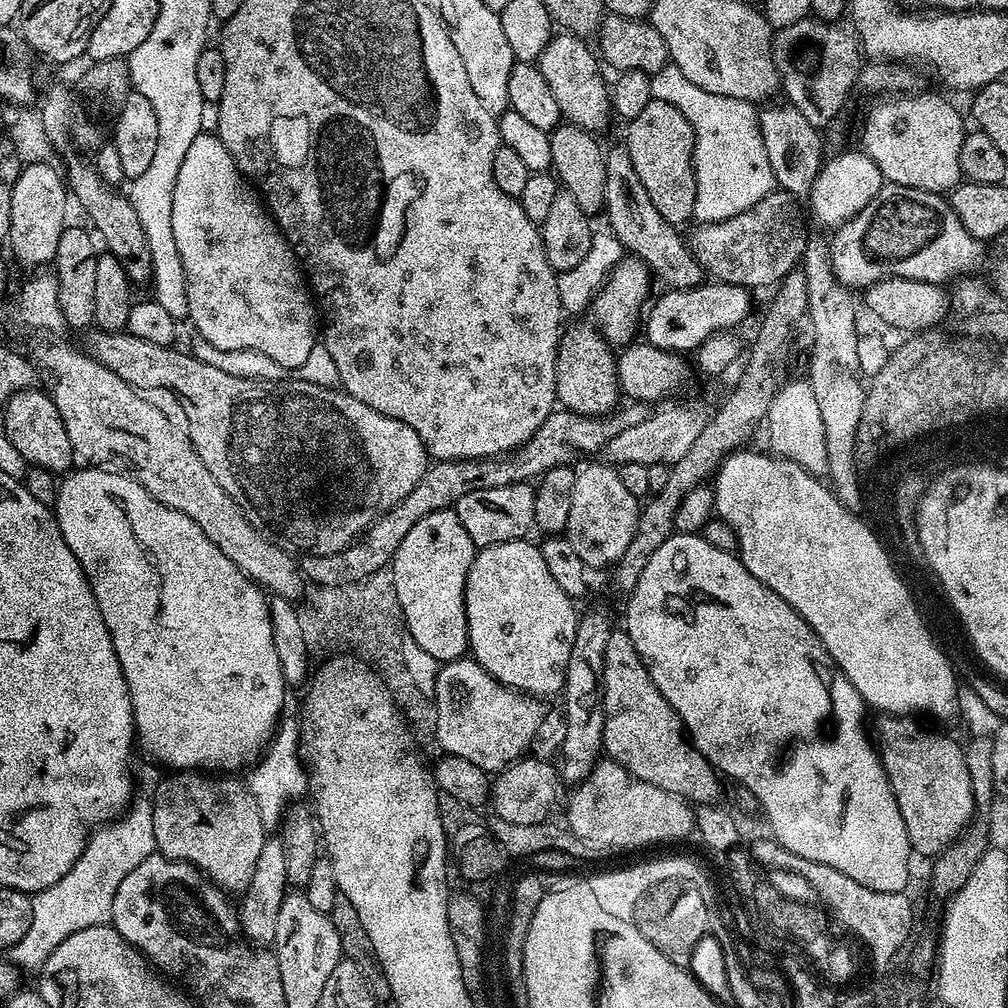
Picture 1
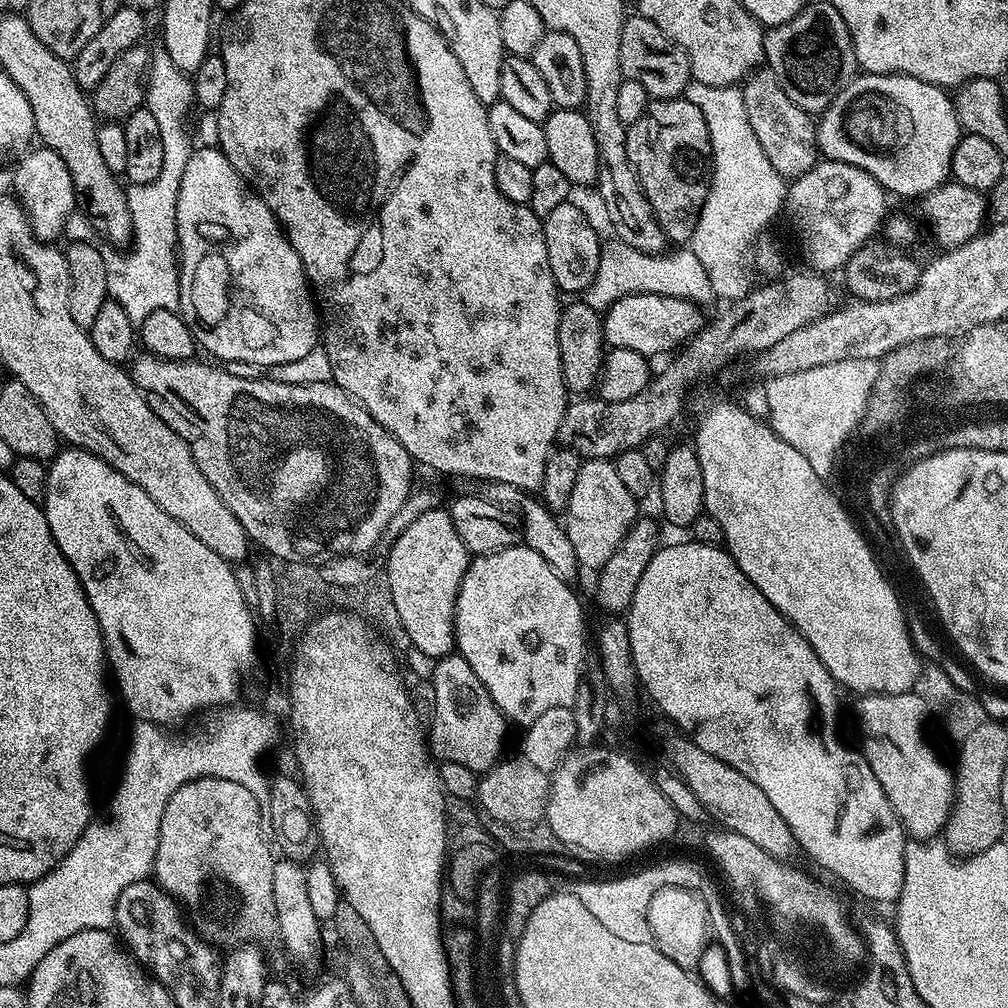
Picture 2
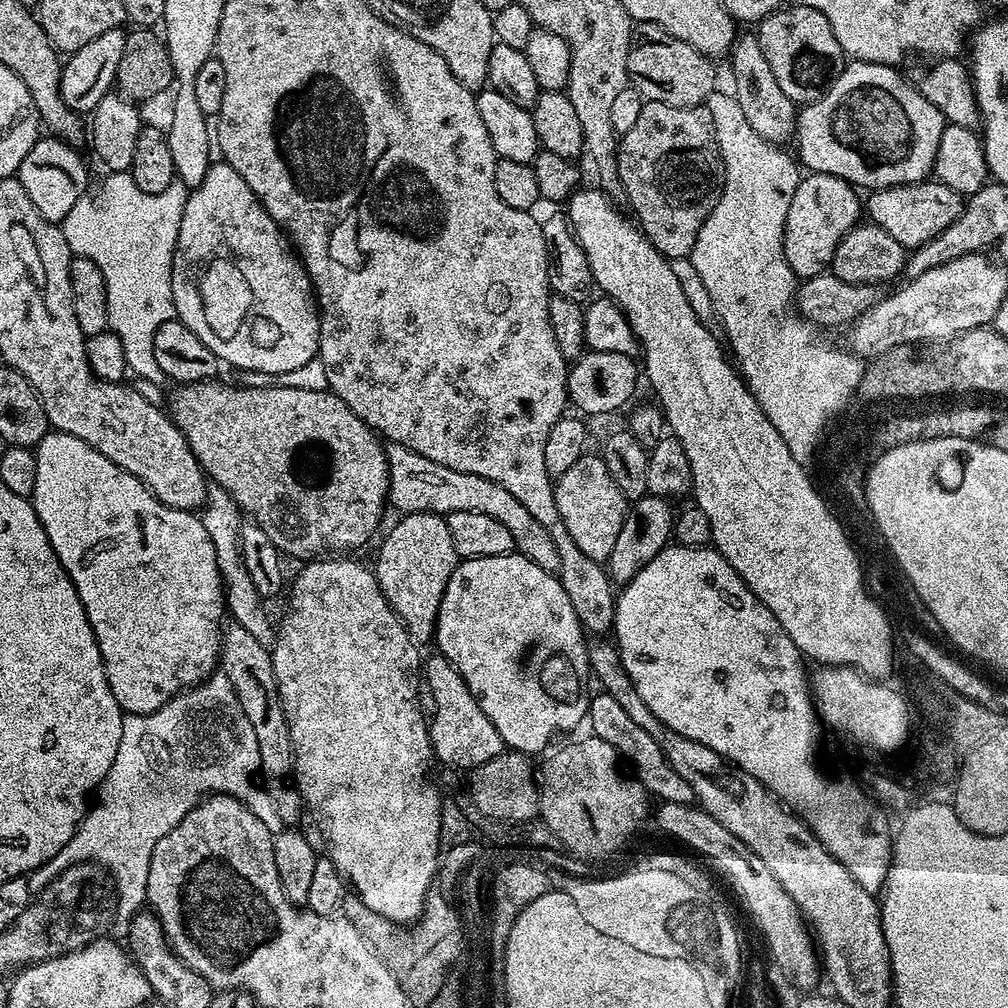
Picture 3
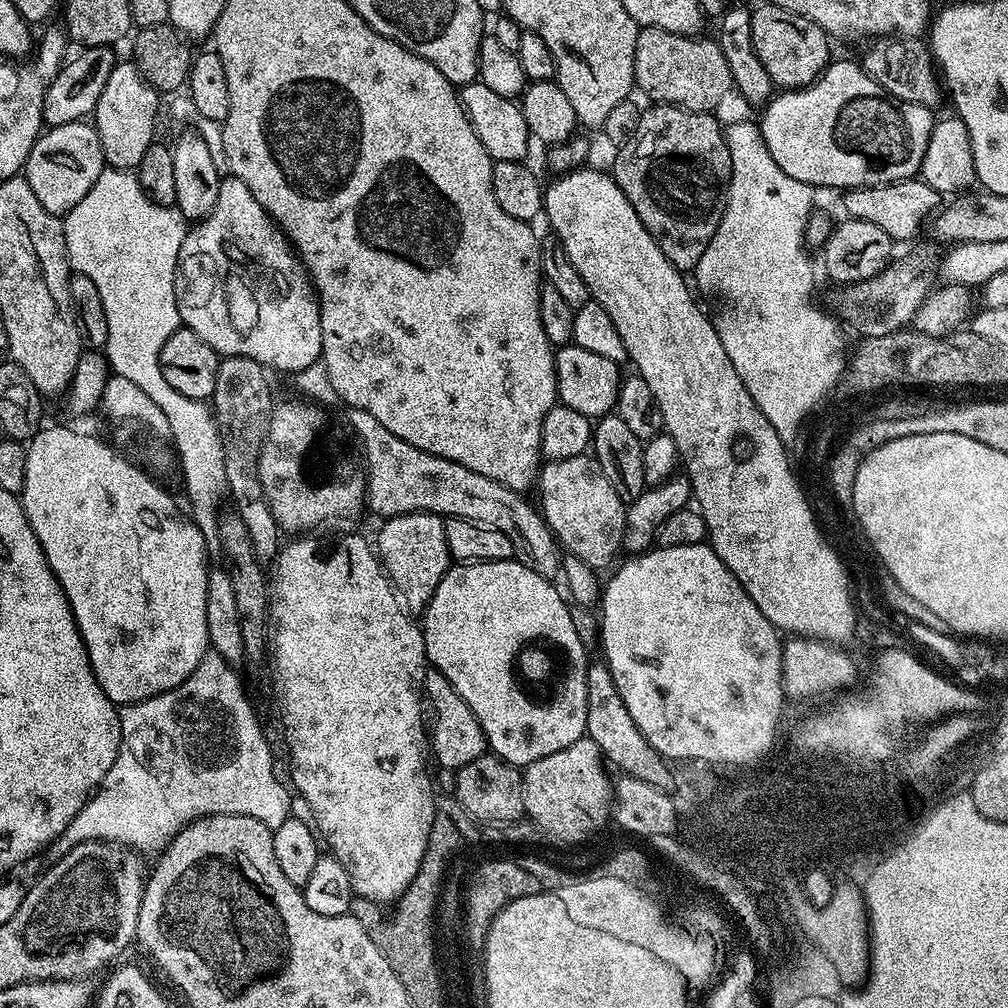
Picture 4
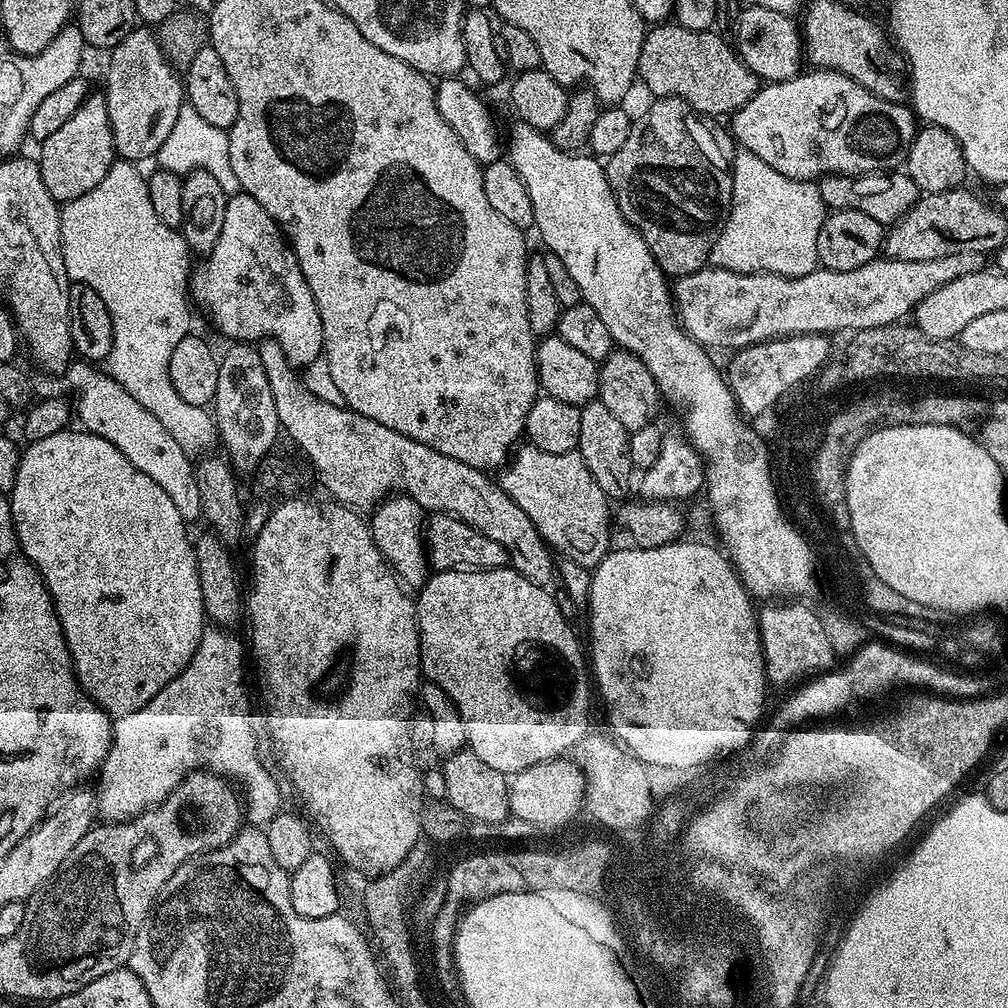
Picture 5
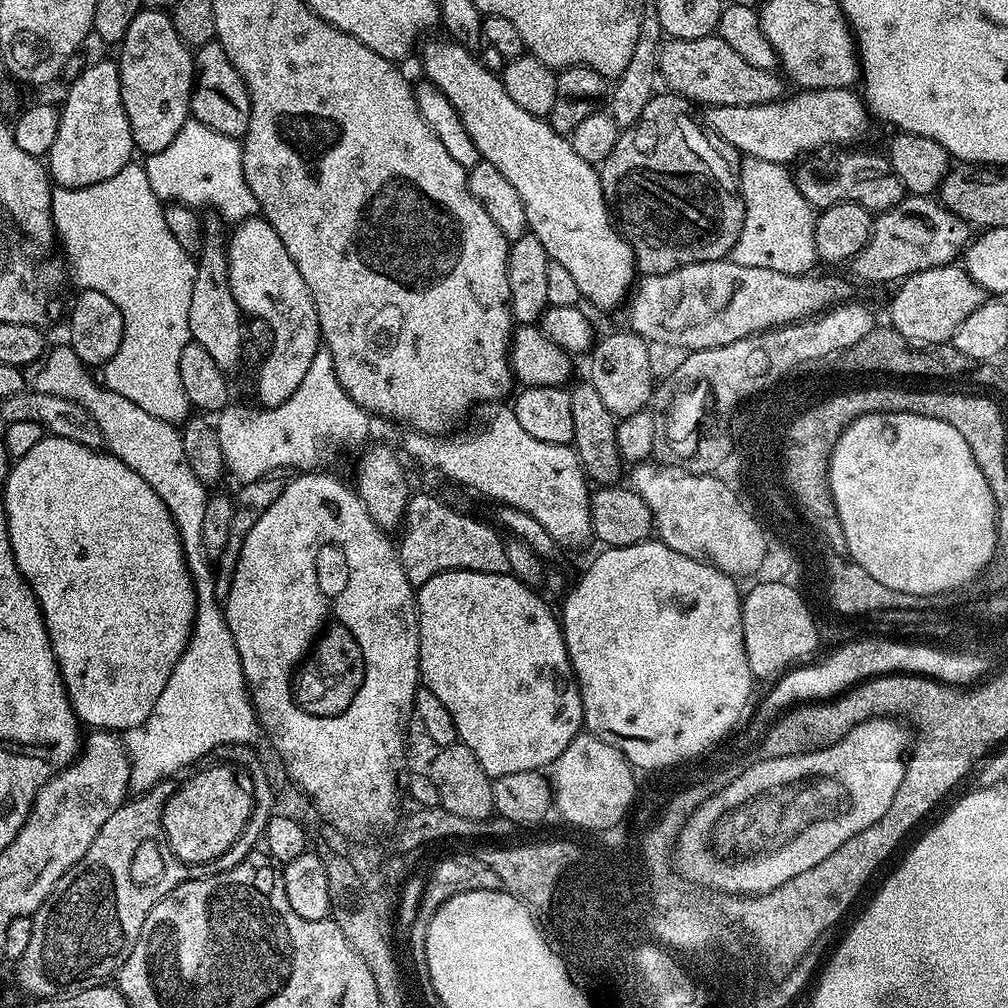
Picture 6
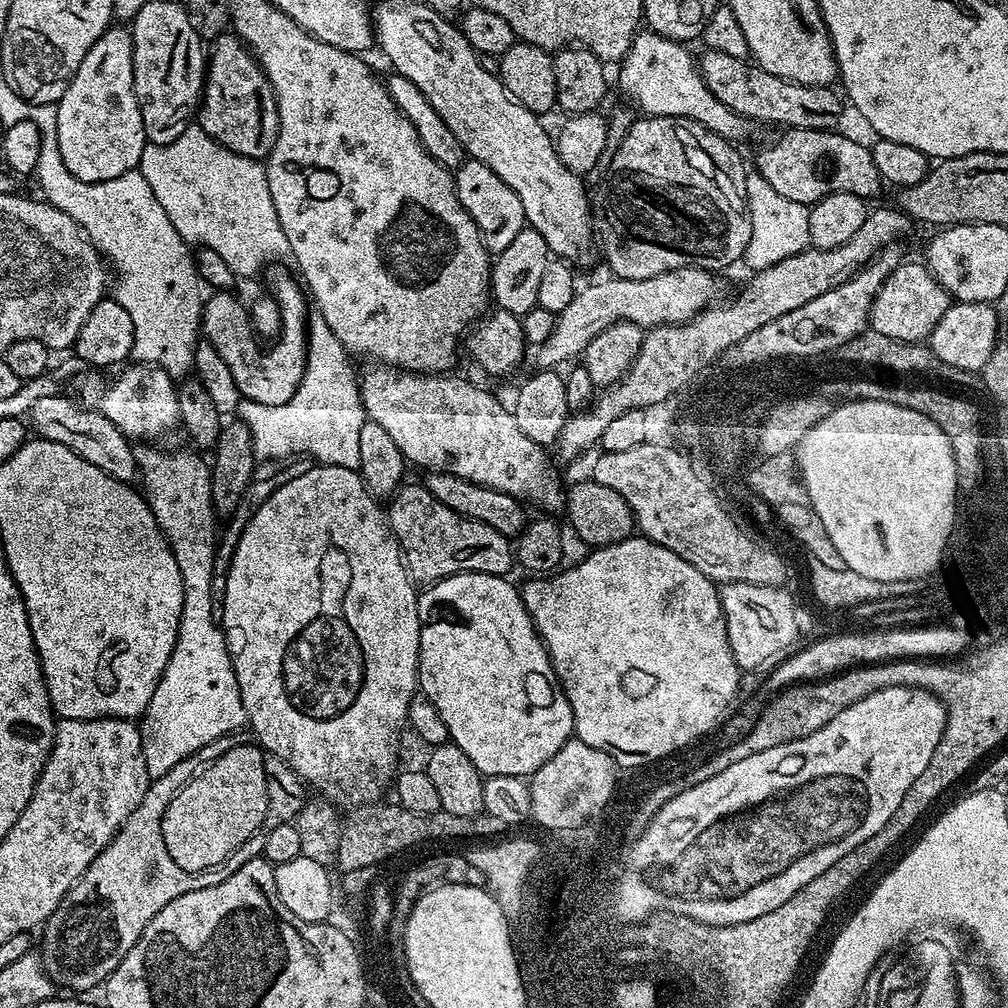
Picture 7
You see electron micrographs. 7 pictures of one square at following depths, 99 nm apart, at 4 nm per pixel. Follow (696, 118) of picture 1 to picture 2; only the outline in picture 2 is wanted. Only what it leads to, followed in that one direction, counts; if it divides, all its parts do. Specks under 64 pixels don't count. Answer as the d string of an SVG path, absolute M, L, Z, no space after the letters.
M692 82L685 88L683 99L694 102L694 106L702 110L702 118L706 118L706 130L710 130L710 146L712 147L712 185L700 211L698 226L694 226L690 249L705 266L715 295L720 300L722 298L728 300L727 302L735 302L747 296L753 287L754 272L750 267L750 253L757 243L756 235L779 212L781 214L785 207L786 180L774 170L769 159L766 158L766 153L762 150L753 127L750 126L743 94L739 87L723 88Z

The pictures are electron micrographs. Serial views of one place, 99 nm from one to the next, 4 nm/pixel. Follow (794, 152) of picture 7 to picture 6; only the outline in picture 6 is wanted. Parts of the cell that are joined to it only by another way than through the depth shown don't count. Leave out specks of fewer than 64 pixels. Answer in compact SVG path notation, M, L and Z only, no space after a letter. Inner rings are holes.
M832 146L808 154L795 165L794 179L802 198L813 209L823 210L835 204L857 204L873 214L890 210L904 199L902 182L876 156L868 152L848 152L847 147ZM881 164L881 165L880 165ZM797 167L797 168L796 168Z

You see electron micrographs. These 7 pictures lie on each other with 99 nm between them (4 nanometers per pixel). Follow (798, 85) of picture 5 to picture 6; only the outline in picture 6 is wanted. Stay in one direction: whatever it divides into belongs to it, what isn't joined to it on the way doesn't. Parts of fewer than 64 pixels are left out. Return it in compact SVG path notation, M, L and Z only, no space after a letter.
M809 88L770 102L749 108L711 106L703 109L703 123L717 141L744 156L762 158L766 162L791 165L805 154L827 149L829 146L848 146L860 136L864 128L866 105L852 88Z

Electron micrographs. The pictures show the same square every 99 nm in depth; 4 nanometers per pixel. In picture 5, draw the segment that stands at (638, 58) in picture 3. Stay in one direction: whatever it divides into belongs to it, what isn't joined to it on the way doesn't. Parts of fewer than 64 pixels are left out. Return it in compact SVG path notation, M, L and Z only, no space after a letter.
M661 22L647 29L644 41L642 42L642 54L640 55L640 71L638 73L639 83L645 84L653 93L653 97L677 96L685 100L694 111L703 114L705 117L724 116L736 111L744 104L754 98L754 94L762 87L760 77L756 76L745 66L740 59L735 47L728 44L716 33L716 30L699 32L683 28L675 22Z

